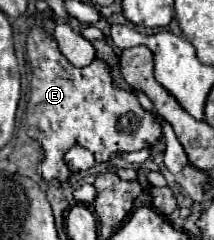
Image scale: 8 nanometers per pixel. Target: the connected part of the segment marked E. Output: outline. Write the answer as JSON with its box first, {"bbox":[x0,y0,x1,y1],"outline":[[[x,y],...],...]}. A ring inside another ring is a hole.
{"bbox":[26,27,162,181],"outline":[[[42,27],[30,31],[26,47],[32,69],[32,93],[26,107],[26,133],[44,149],[44,161],[38,165],[38,173],[46,181],[66,181],[70,177],[70,169],[64,163],[64,153],[74,145],[92,151],[96,163],[104,163],[116,157],[118,151],[152,149],[158,143],[162,137],[160,121],[154,113],[142,109],[138,99],[128,89],[116,87],[110,67],[102,59],[94,59],[84,69],[74,67]]]}

